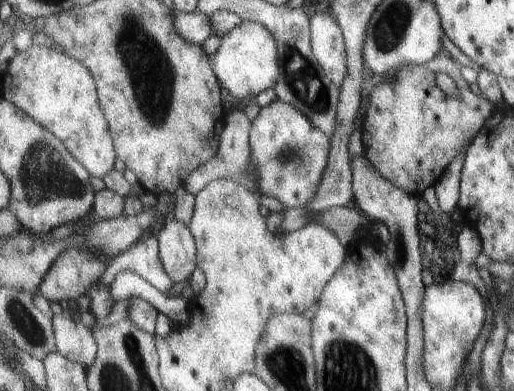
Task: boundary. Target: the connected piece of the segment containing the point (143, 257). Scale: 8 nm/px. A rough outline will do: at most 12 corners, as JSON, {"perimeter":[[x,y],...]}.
{"perimeter":[[156,232],[110,260],[103,283],[126,270],[165,295],[175,284],[161,262]]}

